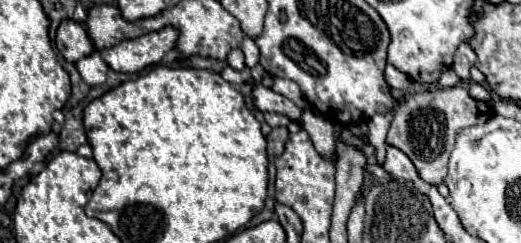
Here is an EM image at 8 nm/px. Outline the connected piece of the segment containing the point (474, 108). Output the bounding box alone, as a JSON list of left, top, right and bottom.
[383,86,493,184]

